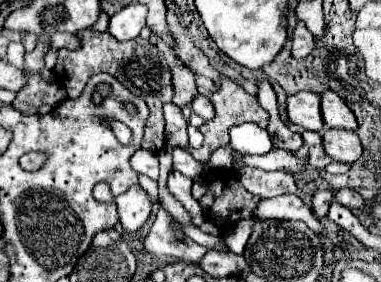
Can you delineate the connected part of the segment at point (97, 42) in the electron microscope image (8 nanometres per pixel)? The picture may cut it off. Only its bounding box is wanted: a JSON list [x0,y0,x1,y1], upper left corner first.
[55,29,173,153]

